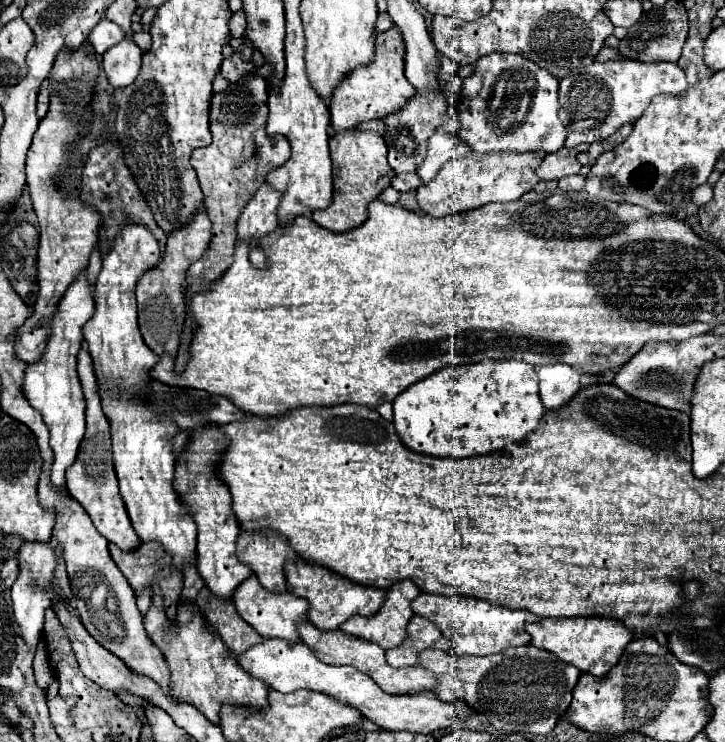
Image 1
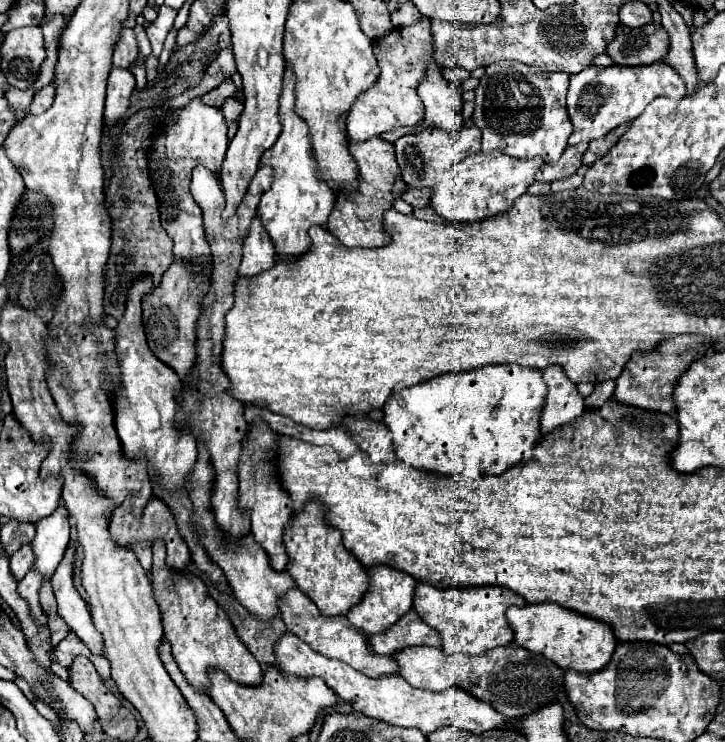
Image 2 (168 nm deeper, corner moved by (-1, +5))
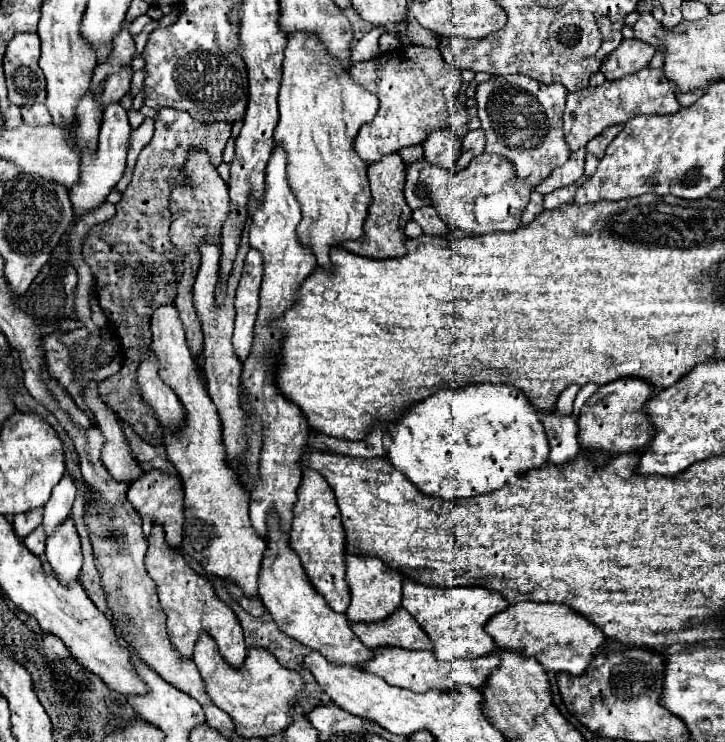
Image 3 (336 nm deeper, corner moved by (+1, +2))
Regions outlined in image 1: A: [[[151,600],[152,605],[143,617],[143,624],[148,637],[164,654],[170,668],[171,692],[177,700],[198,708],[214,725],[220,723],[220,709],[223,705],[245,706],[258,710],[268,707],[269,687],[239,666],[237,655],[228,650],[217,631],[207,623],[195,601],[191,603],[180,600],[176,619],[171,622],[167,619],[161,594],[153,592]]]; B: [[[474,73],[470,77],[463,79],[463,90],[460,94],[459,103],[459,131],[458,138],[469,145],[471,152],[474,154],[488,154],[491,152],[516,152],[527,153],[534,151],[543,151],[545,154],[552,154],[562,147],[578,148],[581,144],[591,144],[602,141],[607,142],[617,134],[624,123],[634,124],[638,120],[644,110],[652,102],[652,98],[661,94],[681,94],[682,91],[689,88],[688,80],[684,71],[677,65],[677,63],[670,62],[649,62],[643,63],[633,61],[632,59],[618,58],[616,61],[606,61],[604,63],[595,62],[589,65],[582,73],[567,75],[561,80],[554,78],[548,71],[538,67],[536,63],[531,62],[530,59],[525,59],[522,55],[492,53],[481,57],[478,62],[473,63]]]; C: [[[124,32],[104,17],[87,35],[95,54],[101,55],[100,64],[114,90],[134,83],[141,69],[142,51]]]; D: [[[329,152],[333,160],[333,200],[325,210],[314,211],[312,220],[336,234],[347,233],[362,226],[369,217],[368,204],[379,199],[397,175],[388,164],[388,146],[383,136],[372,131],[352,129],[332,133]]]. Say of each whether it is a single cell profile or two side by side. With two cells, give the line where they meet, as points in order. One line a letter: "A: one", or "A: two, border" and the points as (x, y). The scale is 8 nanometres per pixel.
A: one
B: two, border (559, 80), (558, 115), (566, 129), (565, 145)
C: two, border (125, 38), (114, 44), (101, 56)
D: one

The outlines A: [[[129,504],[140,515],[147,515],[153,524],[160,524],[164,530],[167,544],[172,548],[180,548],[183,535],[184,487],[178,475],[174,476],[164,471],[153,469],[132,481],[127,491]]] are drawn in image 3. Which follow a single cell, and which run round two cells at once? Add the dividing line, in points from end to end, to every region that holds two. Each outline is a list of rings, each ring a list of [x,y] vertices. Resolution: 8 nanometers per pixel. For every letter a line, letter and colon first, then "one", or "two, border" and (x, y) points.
A: one

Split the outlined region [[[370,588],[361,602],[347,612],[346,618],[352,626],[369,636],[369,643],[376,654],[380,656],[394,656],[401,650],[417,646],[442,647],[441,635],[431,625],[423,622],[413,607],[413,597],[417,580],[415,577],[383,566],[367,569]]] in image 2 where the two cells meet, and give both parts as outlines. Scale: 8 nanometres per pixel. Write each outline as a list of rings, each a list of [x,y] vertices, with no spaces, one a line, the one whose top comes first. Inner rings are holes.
[[[383,566],[367,569],[367,574],[369,574],[370,588],[361,602],[347,612],[346,618],[352,626],[364,632],[366,636],[376,636],[389,630],[404,614],[412,610],[413,597],[418,582],[415,577],[406,574],[406,572]]]
[[[415,609],[409,610],[383,634],[369,636],[369,643],[373,651],[380,656],[394,656],[410,647],[442,647],[441,635],[431,625],[423,622]]]

